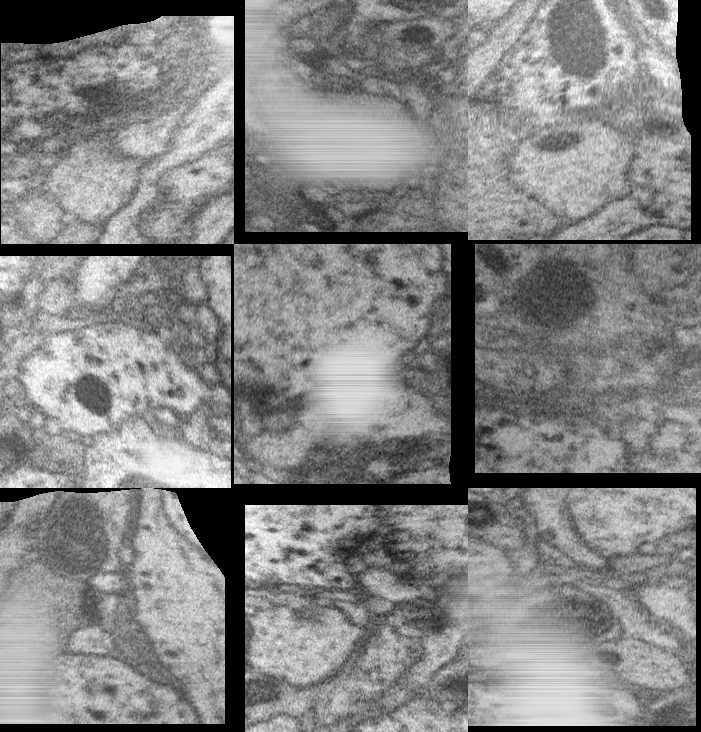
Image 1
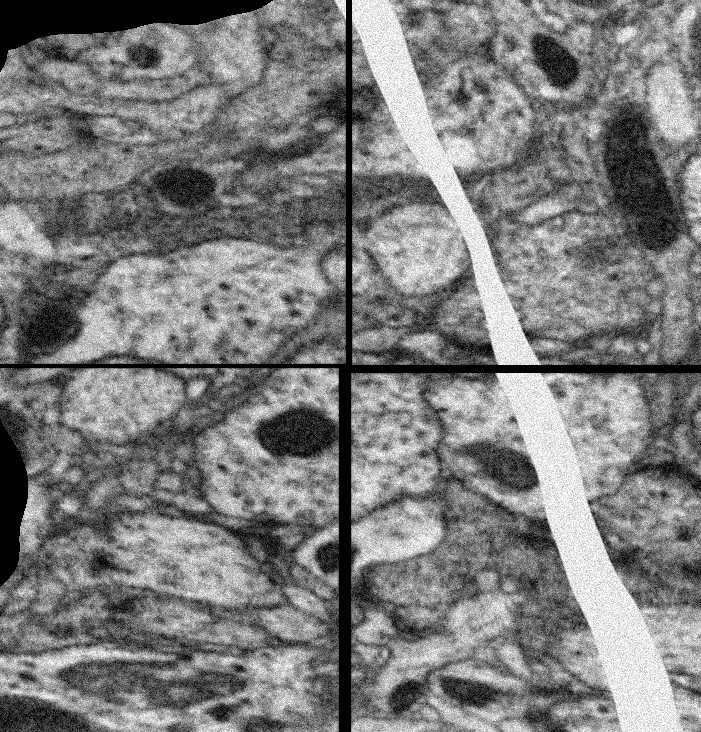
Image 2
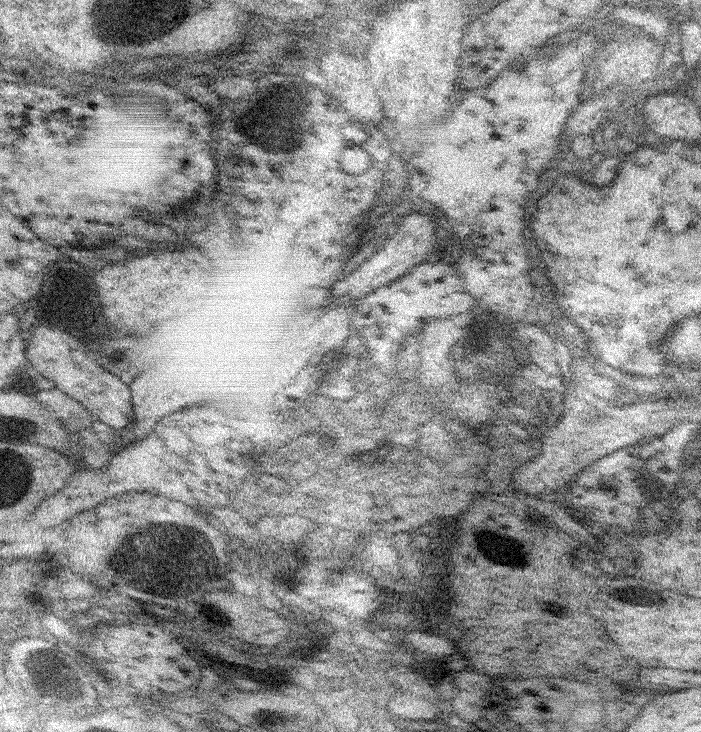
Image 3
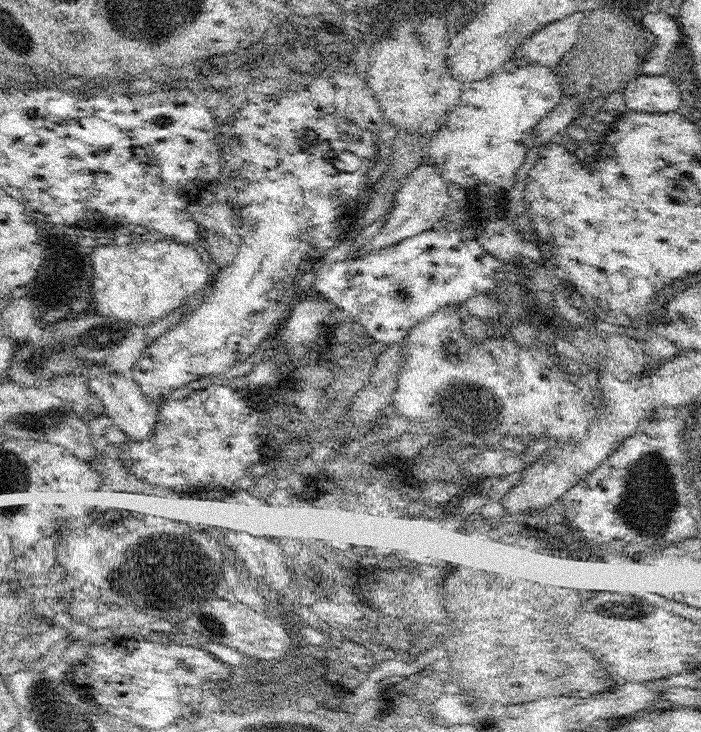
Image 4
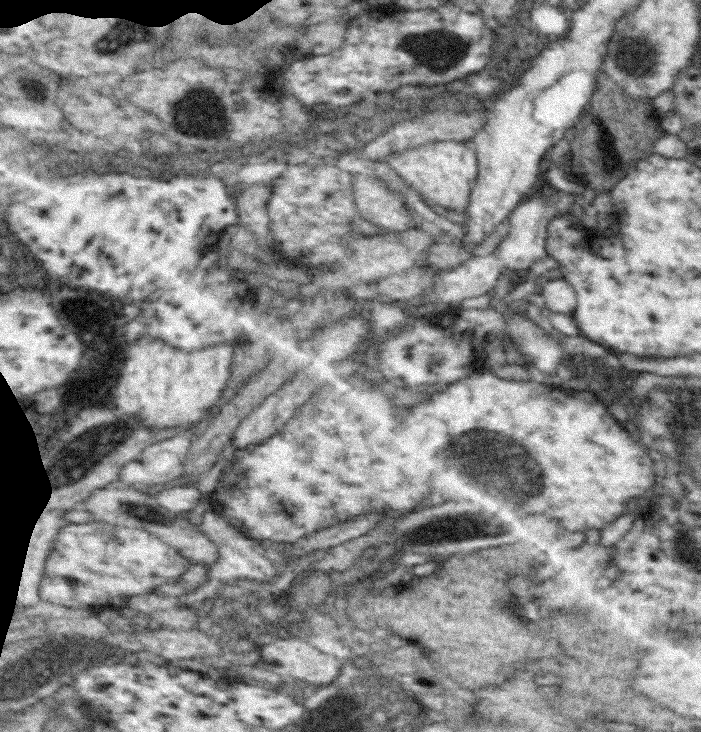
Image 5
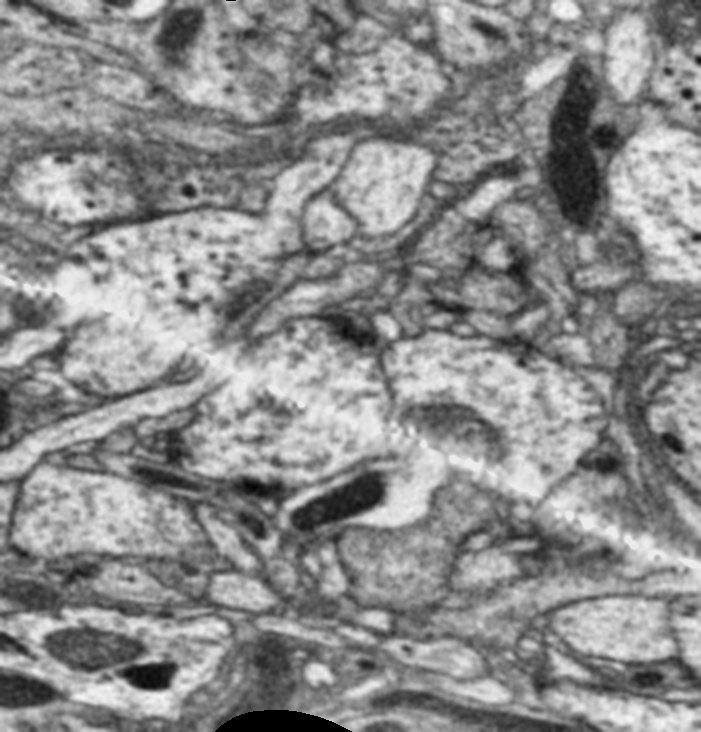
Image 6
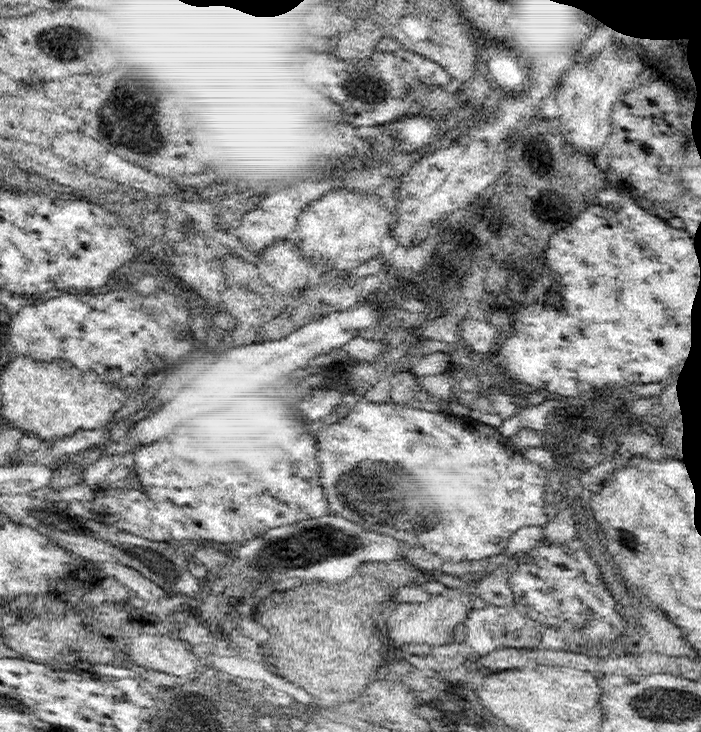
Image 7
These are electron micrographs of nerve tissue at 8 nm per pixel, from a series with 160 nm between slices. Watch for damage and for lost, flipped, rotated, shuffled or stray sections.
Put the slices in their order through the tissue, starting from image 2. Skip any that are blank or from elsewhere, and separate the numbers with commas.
2, 6, 7, 5, 1, 4, 3

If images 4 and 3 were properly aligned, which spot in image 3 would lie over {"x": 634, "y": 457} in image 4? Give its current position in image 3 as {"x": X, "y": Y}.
{"x": 629, "y": 465}

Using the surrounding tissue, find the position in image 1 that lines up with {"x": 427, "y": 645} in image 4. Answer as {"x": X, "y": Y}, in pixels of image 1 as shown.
{"x": 409, "y": 184}

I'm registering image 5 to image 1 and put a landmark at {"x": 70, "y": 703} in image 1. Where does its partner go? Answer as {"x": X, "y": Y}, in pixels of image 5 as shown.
{"x": 647, "y": 206}

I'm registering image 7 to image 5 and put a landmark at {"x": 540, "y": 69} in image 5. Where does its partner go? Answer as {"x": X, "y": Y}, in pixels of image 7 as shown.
{"x": 477, "y": 106}

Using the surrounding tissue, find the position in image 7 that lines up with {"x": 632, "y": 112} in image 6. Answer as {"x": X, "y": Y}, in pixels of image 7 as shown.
{"x": 584, "y": 192}

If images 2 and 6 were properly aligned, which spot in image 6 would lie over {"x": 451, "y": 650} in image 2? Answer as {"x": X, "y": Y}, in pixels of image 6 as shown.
{"x": 427, "y": 618}

